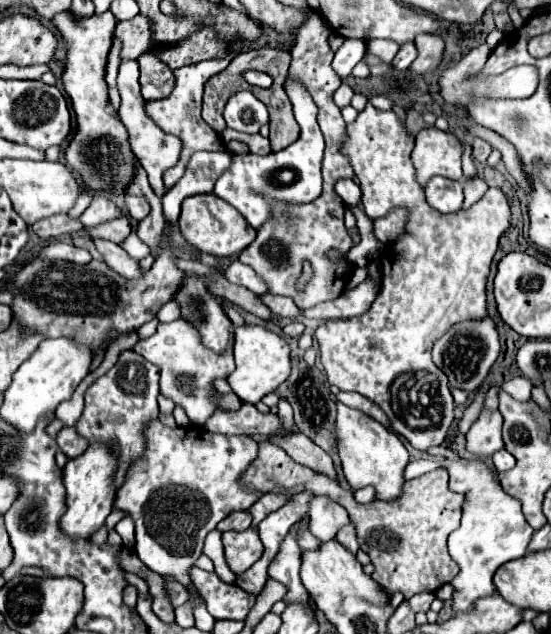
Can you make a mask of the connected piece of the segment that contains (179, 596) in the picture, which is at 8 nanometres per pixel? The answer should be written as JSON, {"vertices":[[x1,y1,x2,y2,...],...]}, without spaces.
{"vertices":[[166,579,166,585,168,585,168,589,170,589,170,601,172,601,174,607,176,607,176,605,184,605,184,603,190,599,188,589,182,587,178,581]]}

